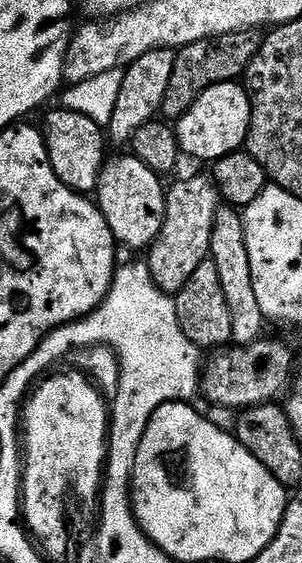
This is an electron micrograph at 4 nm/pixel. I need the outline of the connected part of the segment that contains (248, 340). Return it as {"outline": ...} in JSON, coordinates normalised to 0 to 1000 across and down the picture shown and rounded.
{"outline":[[[732,371],[715,409],[702,416],[699,464],[715,467],[722,487],[735,490],[735,515],[748,519],[748,536],[762,540],[768,563],[768,607],[781,615],[825,615],[877,599],[881,567],[854,540],[854,526],[841,526],[841,497],[828,483],[828,455],[815,448],[815,419],[808,417],[808,389],[778,371]]]}

